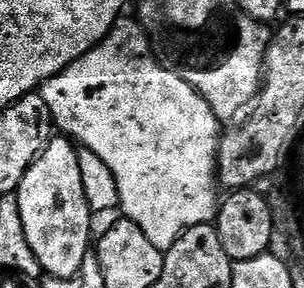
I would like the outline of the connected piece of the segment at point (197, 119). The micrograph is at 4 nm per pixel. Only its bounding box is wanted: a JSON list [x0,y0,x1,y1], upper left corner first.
[39,18,222,252]

